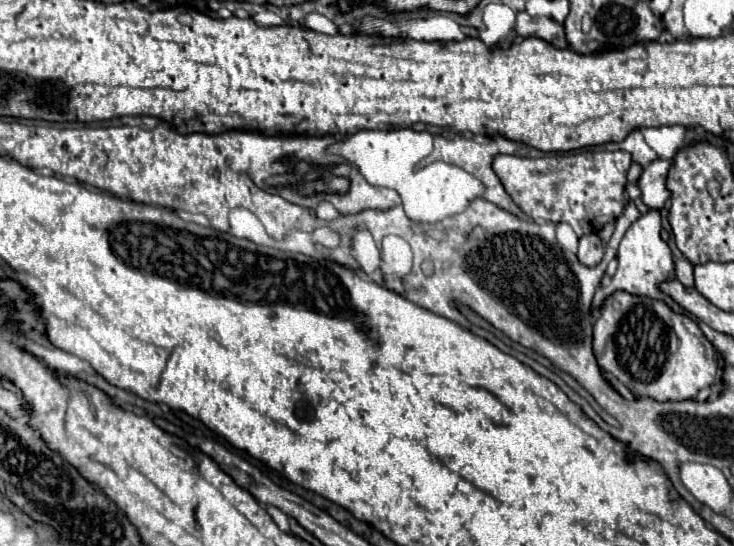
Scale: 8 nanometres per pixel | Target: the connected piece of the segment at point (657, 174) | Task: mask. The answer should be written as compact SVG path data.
M657 158L649 166L645 166L637 182L637 186L641 188L641 200L653 210L661 210L671 200L671 192L667 188L667 172L671 166L673 160Z

